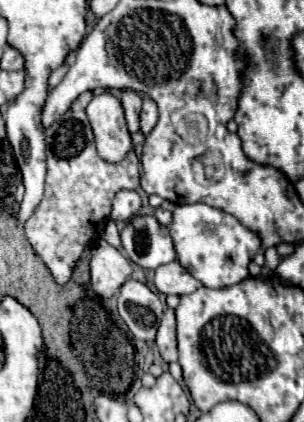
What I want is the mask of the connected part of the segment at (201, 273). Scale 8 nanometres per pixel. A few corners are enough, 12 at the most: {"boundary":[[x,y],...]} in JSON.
{"boundary":[[206,203],[176,205],[180,265],[210,289],[248,279],[260,235]]}

